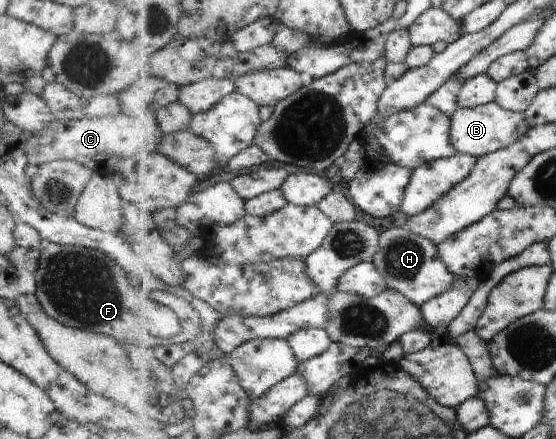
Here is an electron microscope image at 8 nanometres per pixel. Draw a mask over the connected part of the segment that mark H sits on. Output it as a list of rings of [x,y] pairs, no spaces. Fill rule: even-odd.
[[[406,226],[392,227],[381,234],[380,245],[373,262],[387,279],[390,288],[401,291],[420,307],[432,298],[451,290],[458,279],[448,264],[440,259],[436,243],[414,233]]]

